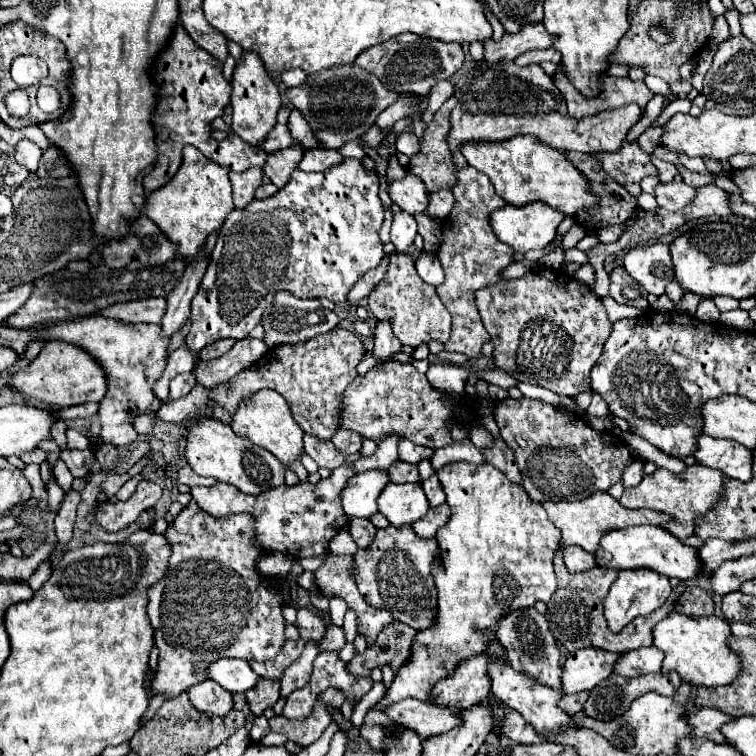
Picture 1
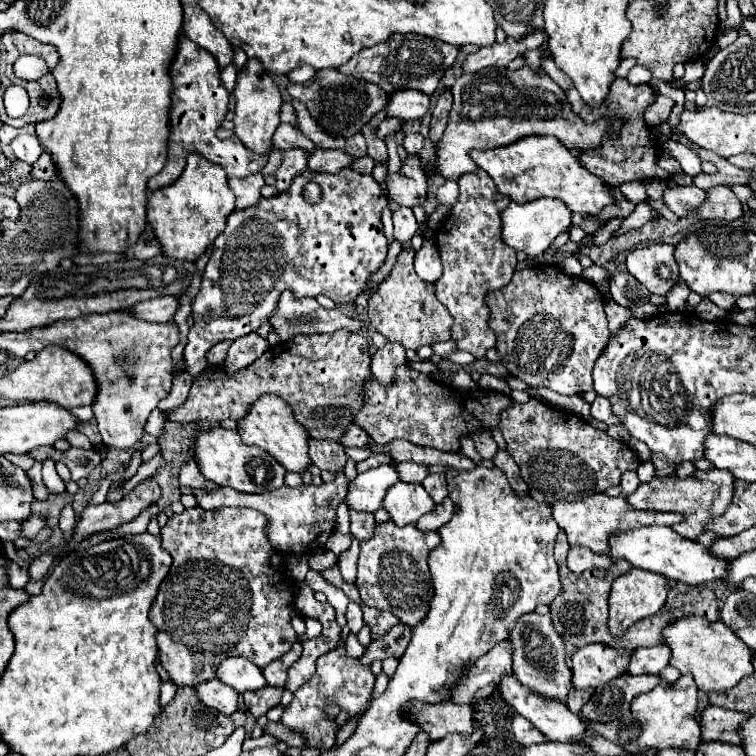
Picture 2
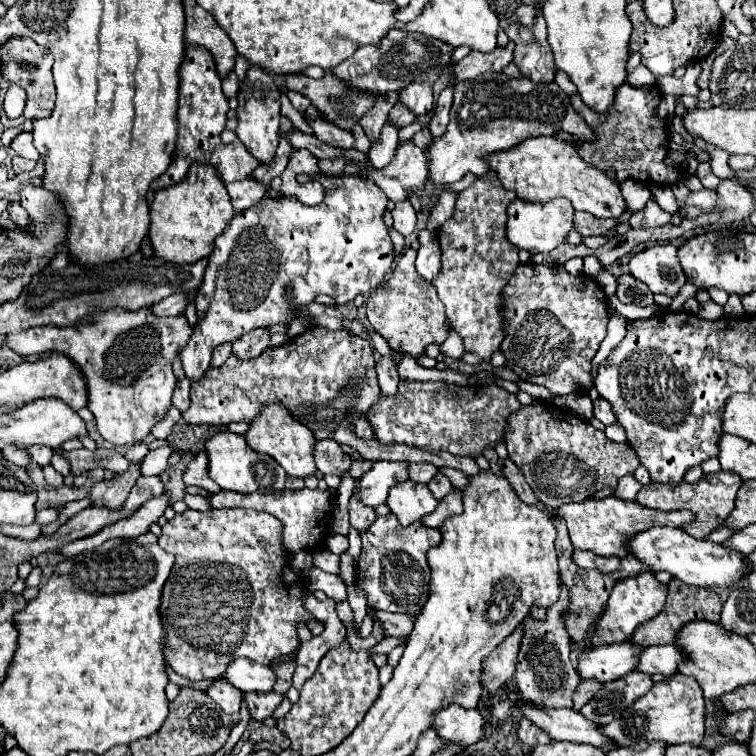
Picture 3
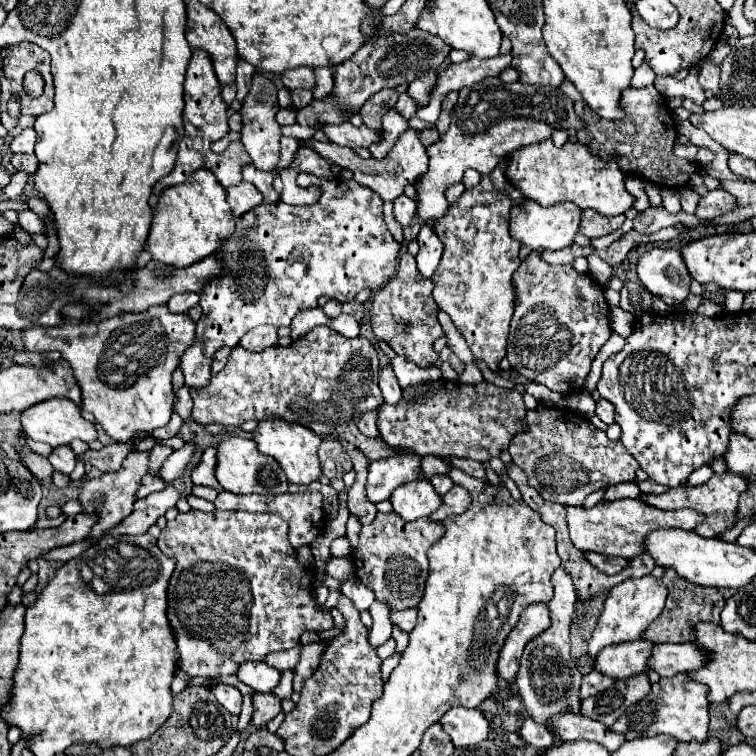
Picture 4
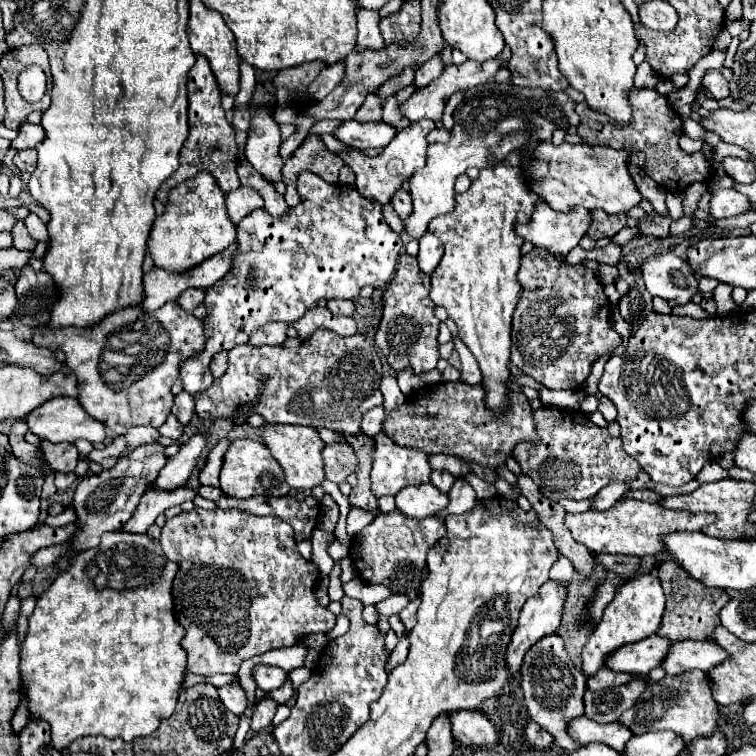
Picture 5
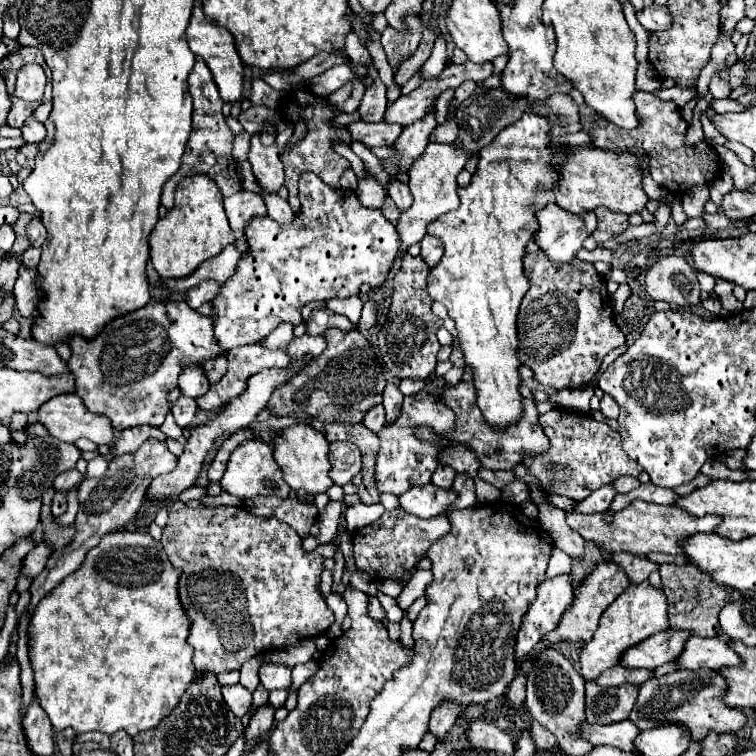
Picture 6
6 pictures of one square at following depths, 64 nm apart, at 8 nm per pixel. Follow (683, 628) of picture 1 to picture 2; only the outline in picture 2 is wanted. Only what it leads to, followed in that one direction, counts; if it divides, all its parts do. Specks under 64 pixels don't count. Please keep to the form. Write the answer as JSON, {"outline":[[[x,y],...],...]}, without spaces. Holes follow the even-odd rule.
{"outline":[[[684,616],[664,628],[662,634],[672,648],[672,666],[682,674],[692,674],[698,688],[706,694],[726,692],[754,672],[752,650],[726,624],[722,624],[722,620],[708,622],[700,616]]]}

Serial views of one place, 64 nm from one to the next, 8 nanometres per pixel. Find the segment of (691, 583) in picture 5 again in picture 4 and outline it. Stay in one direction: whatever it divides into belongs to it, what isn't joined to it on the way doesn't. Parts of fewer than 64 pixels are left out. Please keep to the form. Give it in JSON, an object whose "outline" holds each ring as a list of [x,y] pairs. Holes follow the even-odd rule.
{"outline":[[[664,568],[662,582],[668,588],[666,608],[664,608],[662,616],[646,630],[646,634],[644,634],[646,640],[652,640],[656,644],[692,642],[696,638],[696,624],[698,622],[720,624],[720,610],[724,608],[726,600],[716,588],[700,588],[698,584],[688,584],[688,580],[684,580],[682,576],[676,576],[676,572],[672,572],[672,568]]]}

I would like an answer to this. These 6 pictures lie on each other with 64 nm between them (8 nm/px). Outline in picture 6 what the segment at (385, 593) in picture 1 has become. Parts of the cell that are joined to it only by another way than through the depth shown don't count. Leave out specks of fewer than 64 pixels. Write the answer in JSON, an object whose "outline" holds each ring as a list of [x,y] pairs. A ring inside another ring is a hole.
{"outline":[[[402,508],[384,512],[376,522],[364,526],[354,534],[352,542],[356,568],[370,574],[370,578],[374,580],[400,580],[404,572],[408,572],[426,554],[426,550],[448,530],[450,520],[446,518],[446,514],[422,520],[404,512]]]}

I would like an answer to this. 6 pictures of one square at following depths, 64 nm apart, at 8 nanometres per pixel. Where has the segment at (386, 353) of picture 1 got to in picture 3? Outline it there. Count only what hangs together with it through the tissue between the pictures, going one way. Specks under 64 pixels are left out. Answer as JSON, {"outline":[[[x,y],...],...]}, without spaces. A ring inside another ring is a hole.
{"outline":[[[382,356],[380,362],[376,364],[376,372],[378,372],[378,382],[380,382],[380,390],[384,396],[394,396],[394,392],[398,392],[398,384],[400,378],[396,374],[396,364],[392,356]]]}

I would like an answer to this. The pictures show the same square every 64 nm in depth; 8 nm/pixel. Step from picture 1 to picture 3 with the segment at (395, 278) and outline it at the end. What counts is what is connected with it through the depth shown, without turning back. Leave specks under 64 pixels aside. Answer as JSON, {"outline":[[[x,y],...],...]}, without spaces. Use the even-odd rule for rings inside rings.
{"outline":[[[408,248],[396,260],[396,266],[388,282],[380,284],[376,292],[368,294],[366,312],[368,312],[368,320],[372,328],[382,338],[386,338],[386,342],[390,344],[394,352],[404,352],[404,354],[410,354],[412,358],[418,358],[426,354],[428,344],[432,342],[442,344],[444,338],[448,336],[448,330],[444,324],[444,318],[446,318],[444,304],[438,300],[436,288],[432,286],[432,282],[426,282],[424,278],[418,276],[414,260],[416,260],[416,252]]]}

